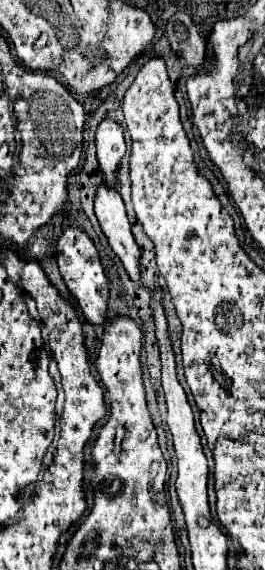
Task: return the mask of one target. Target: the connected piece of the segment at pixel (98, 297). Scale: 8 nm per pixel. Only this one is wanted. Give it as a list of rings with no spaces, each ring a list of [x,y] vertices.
[[[67,227],[57,239],[57,263],[63,275],[63,281],[67,283],[69,291],[77,299],[81,311],[85,313],[85,319],[93,325],[105,325],[107,321],[107,277],[103,273],[103,267],[99,263],[97,249],[91,241],[91,237],[81,227]]]

